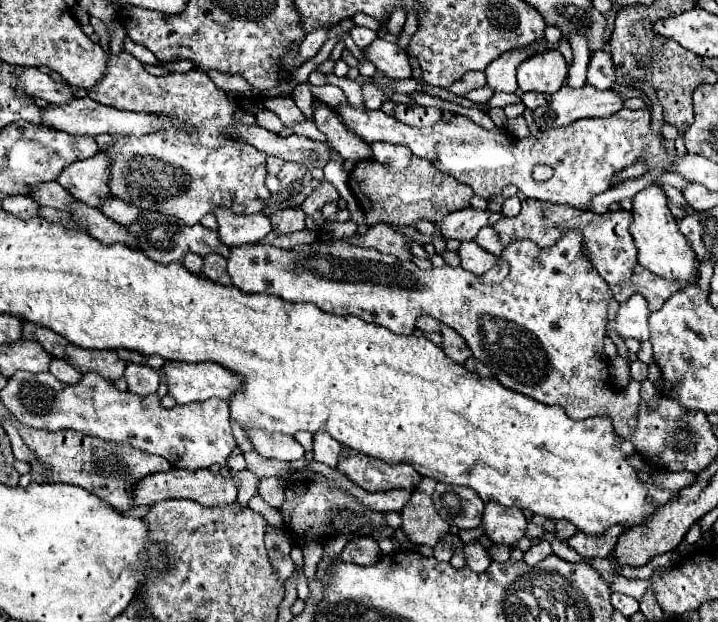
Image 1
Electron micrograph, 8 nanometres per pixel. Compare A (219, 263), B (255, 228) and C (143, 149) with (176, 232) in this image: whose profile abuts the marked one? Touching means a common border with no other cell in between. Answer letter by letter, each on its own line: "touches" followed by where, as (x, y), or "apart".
A: touches (214, 252)
B: touches (221, 240)
C: touches (172, 216)

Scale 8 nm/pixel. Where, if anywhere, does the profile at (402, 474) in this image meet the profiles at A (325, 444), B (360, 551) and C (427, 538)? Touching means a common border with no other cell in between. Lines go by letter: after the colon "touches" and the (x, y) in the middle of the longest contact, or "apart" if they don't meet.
A: touches (338, 457)
B: apart
C: touches (417, 484)

